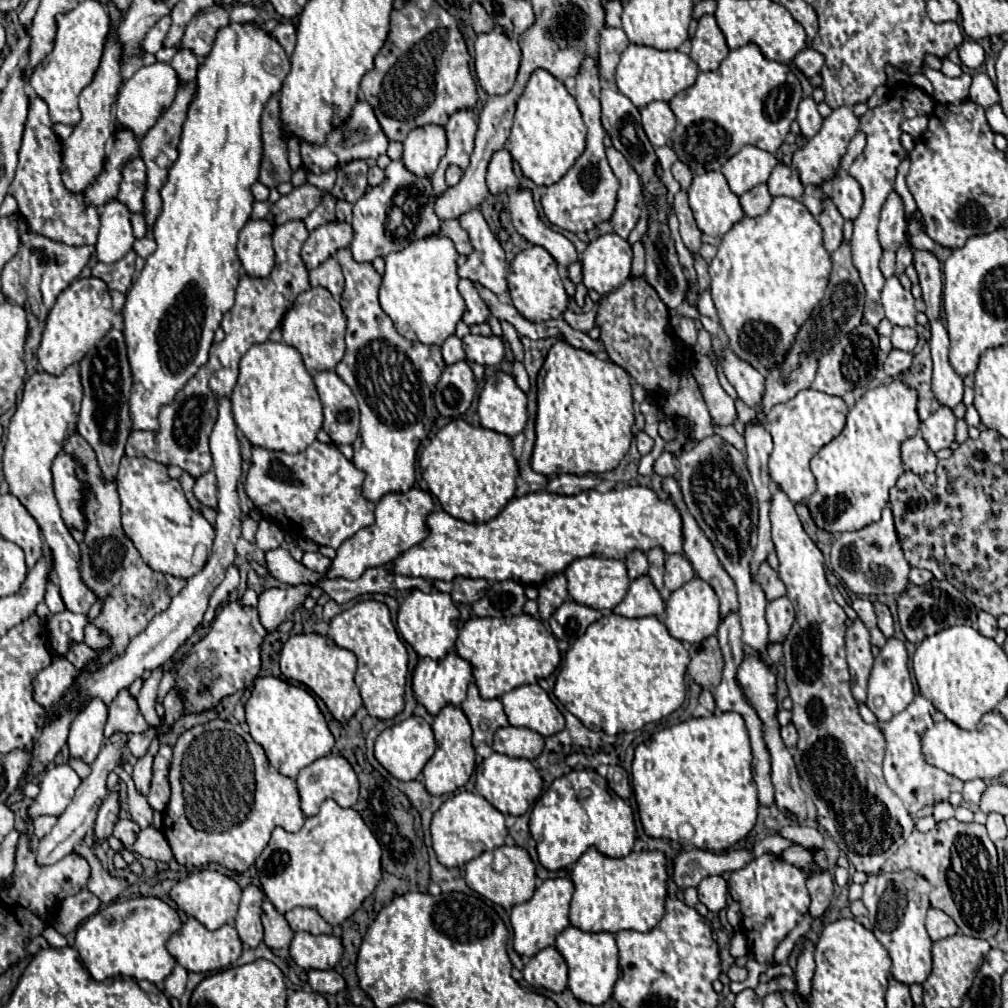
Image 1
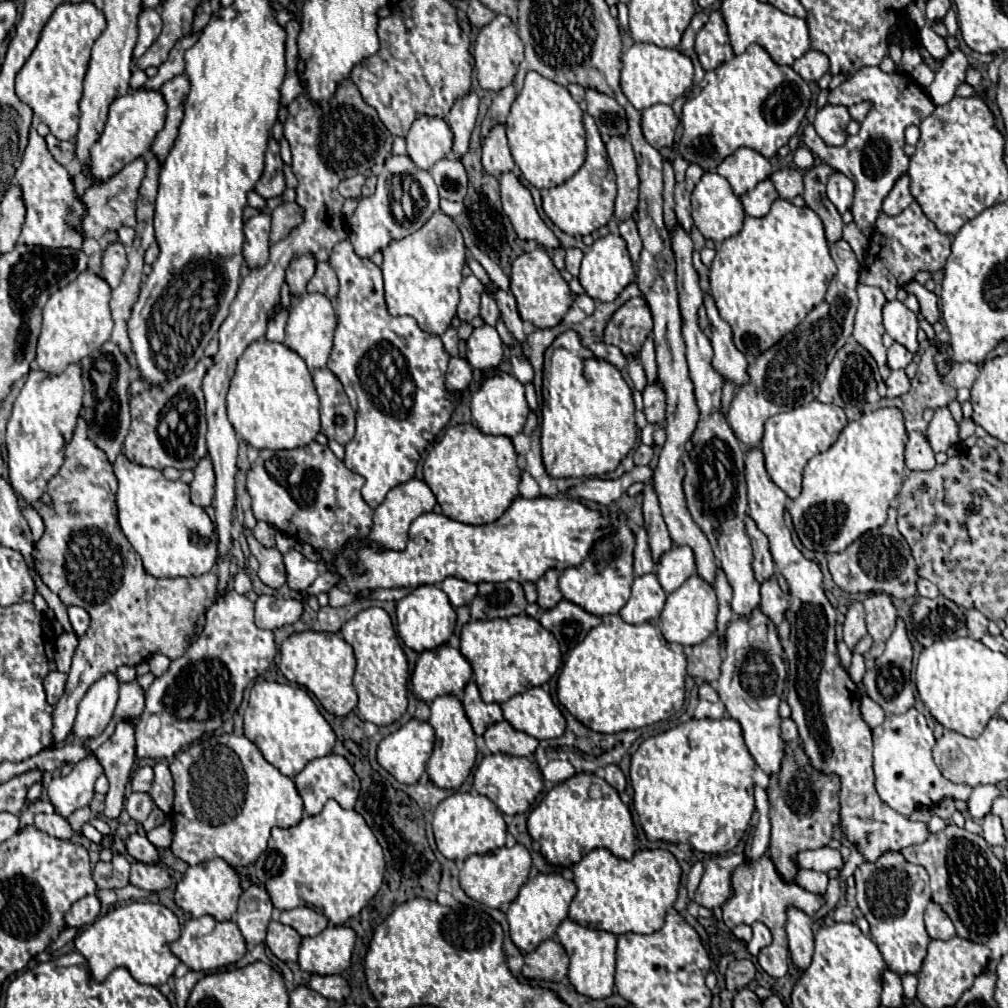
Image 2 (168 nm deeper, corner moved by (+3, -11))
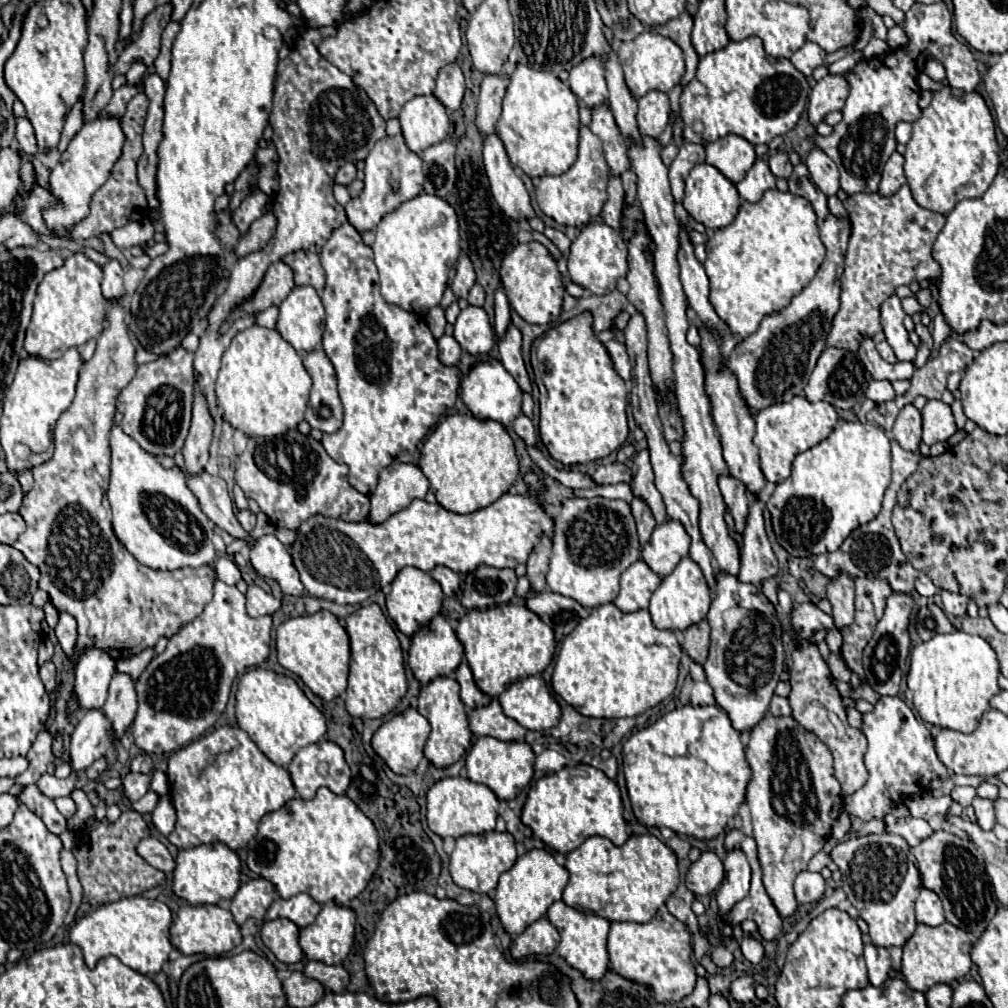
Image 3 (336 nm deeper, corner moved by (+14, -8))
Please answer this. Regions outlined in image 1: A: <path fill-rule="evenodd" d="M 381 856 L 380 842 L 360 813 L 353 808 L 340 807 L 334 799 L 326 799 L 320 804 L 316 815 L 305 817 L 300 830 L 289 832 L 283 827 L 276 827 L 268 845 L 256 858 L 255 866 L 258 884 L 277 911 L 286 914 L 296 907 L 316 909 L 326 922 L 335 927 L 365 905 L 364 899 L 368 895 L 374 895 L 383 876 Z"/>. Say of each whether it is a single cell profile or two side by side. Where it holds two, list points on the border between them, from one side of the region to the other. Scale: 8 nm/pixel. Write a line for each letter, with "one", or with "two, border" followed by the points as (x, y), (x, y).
A: one

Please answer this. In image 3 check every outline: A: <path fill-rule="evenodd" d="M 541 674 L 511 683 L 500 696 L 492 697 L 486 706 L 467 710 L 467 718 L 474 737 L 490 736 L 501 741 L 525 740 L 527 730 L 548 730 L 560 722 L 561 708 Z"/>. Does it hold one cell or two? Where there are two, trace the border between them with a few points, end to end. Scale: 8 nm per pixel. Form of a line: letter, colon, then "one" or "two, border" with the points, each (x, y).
A: two, border (498, 698), (503, 712), (517, 720), (527, 729)

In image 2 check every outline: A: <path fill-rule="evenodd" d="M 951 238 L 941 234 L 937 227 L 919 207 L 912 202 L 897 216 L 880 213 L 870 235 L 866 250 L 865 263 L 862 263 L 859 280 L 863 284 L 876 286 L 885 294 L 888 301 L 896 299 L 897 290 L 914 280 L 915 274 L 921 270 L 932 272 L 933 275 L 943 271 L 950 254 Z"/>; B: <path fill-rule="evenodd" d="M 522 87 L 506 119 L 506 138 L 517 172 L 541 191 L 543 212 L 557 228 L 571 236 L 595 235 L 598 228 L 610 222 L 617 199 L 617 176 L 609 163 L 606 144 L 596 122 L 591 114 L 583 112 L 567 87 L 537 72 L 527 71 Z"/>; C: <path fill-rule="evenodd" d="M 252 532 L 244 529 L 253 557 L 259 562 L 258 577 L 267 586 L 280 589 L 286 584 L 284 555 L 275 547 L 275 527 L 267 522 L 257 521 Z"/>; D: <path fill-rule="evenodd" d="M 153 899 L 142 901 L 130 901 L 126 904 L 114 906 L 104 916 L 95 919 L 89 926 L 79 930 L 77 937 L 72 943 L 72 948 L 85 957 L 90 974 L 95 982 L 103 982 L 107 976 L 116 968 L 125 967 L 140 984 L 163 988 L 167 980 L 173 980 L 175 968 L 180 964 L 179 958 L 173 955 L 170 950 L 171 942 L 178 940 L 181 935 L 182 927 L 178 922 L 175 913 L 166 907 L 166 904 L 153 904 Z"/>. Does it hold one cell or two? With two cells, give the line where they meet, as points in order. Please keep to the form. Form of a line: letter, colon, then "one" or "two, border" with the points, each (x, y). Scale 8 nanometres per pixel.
A: one
B: two, border (584, 112), (581, 116), (585, 133), (584, 161), (566, 180), (541, 191)
C: two, border (252, 532), (252, 535), (262, 545), (274, 547)
D: one

